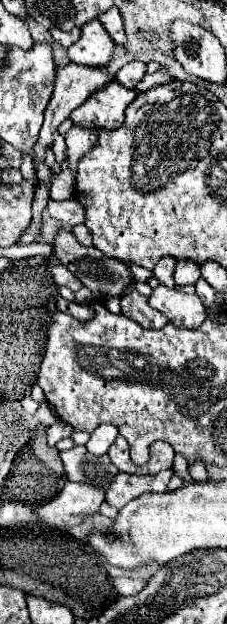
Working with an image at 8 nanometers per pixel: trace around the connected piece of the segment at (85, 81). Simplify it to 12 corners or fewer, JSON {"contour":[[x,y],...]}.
{"contour":[[76,63],[58,69],[52,101],[34,145],[34,169],[56,129],[114,77]]}

